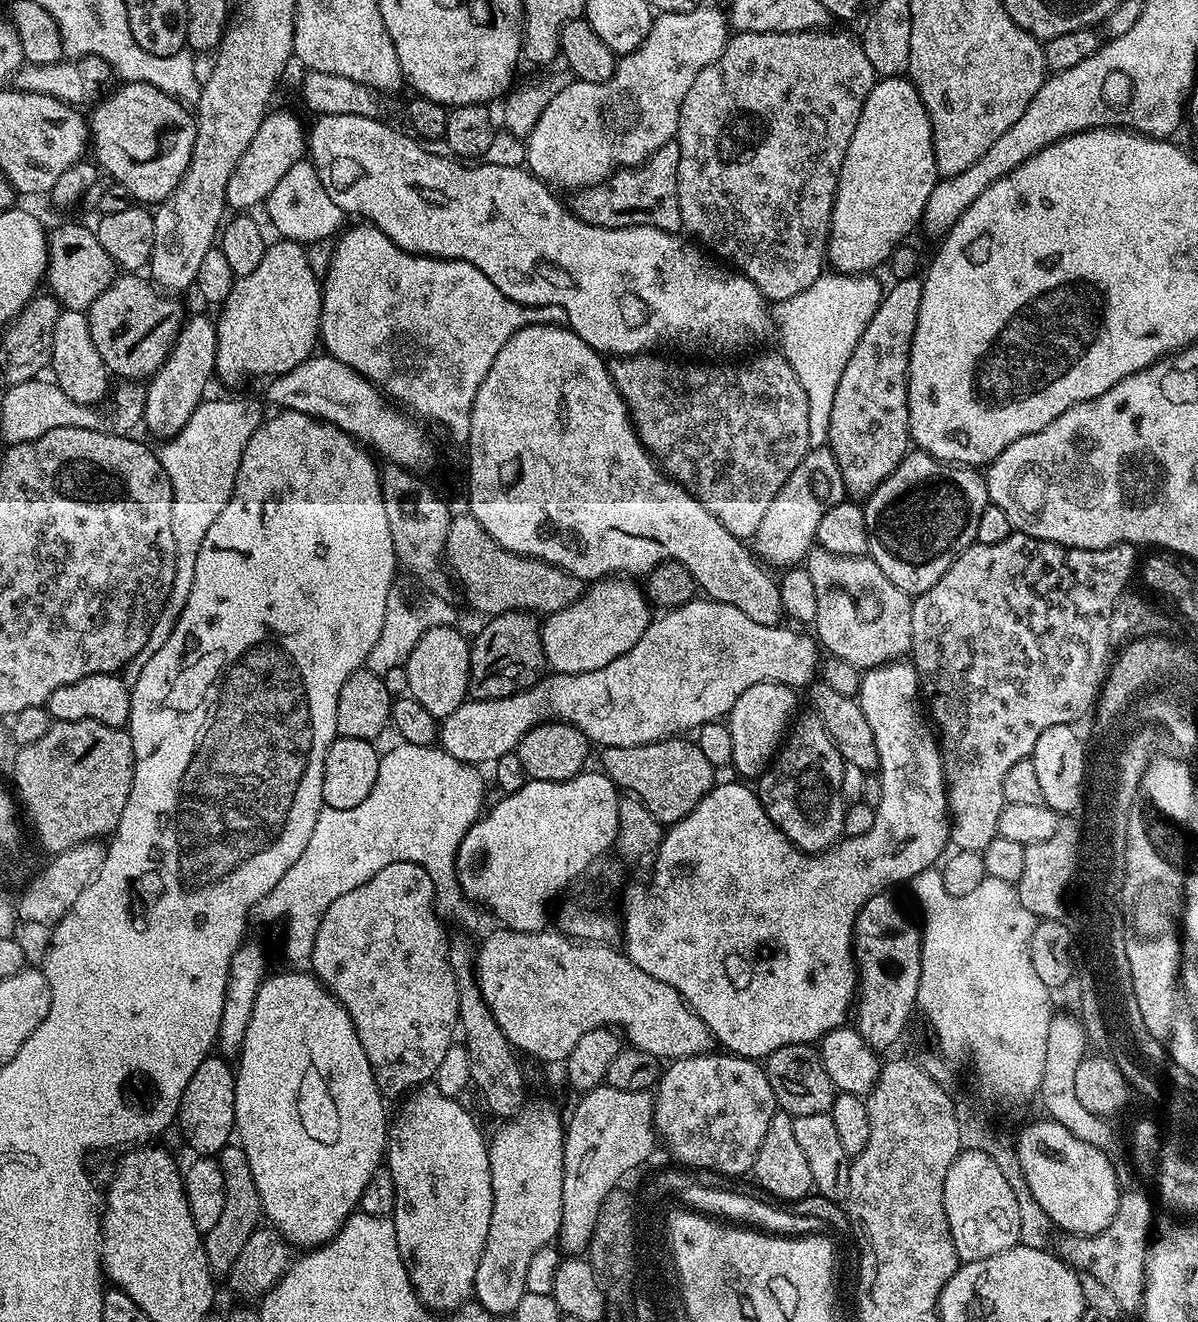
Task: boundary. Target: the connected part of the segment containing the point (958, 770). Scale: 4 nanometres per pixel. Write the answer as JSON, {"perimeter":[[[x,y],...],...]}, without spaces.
{"perimeter":[[[1013,531],[1002,542],[993,544],[971,544],[953,564],[930,586],[930,590],[915,597],[912,602],[912,651],[910,663],[920,676],[920,691],[926,701],[931,723],[938,733],[940,757],[944,763],[944,787],[948,794],[950,813],[950,840],[959,851],[983,853],[986,846],[998,835],[998,818],[1004,809],[1002,782],[1014,762],[1029,759],[1042,730],[1050,726],[1073,724],[1078,718],[1089,715],[1096,707],[1096,697],[1104,685],[1110,663],[1110,614],[1114,614],[1114,602],[1129,587],[1132,567],[1137,567],[1137,549],[1126,543],[1109,548],[1064,548],[1052,540],[1039,540],[1033,536]]]}

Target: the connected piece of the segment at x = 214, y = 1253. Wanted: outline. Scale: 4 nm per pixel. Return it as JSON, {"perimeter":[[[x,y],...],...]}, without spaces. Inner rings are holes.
{"perimeter":[[[229,1142],[218,1154],[218,1159],[222,1166],[226,1203],[222,1206],[222,1214],[218,1217],[218,1223],[214,1225],[214,1230],[203,1233],[202,1239],[208,1267],[212,1269],[213,1273],[228,1274],[234,1266],[234,1262],[237,1261],[238,1254],[242,1252],[247,1239],[261,1223],[259,1220],[262,1220],[262,1209],[258,1190],[254,1186],[254,1174],[250,1174],[250,1162],[239,1143]]]}

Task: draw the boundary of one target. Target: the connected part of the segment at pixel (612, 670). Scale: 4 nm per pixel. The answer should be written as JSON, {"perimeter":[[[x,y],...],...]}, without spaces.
{"perimeter":[[[707,598],[691,600],[657,615],[649,624],[646,634],[634,642],[631,650],[622,654],[622,658],[614,658],[610,666],[602,666],[602,670],[582,674],[548,674],[533,688],[501,700],[465,699],[454,714],[439,721],[439,747],[462,762],[484,766],[487,760],[488,764],[502,758],[507,752],[516,752],[520,740],[530,729],[549,721],[572,724],[593,745],[600,744],[604,748],[633,748],[677,734],[688,734],[688,731],[691,733],[702,724],[711,724],[727,717],[734,702],[738,702],[738,698],[746,694],[750,686],[786,684],[793,690],[800,690],[803,684],[811,685],[817,679],[822,664],[822,652],[817,641],[811,635],[803,636],[792,628],[784,627],[762,626],[746,618],[738,606]]]}

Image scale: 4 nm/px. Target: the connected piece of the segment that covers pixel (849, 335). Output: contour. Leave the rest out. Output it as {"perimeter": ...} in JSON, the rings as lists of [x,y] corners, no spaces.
{"perimeter":[[[835,270],[821,274],[802,294],[781,300],[774,308],[774,332],[780,335],[780,348],[785,360],[790,362],[802,390],[806,390],[810,410],[809,449],[828,443],[830,434],[830,410],[834,410],[834,390],[838,390],[838,378],[850,362],[850,354],[862,338],[862,330],[874,318],[882,299],[882,287],[872,274],[848,276]]]}

